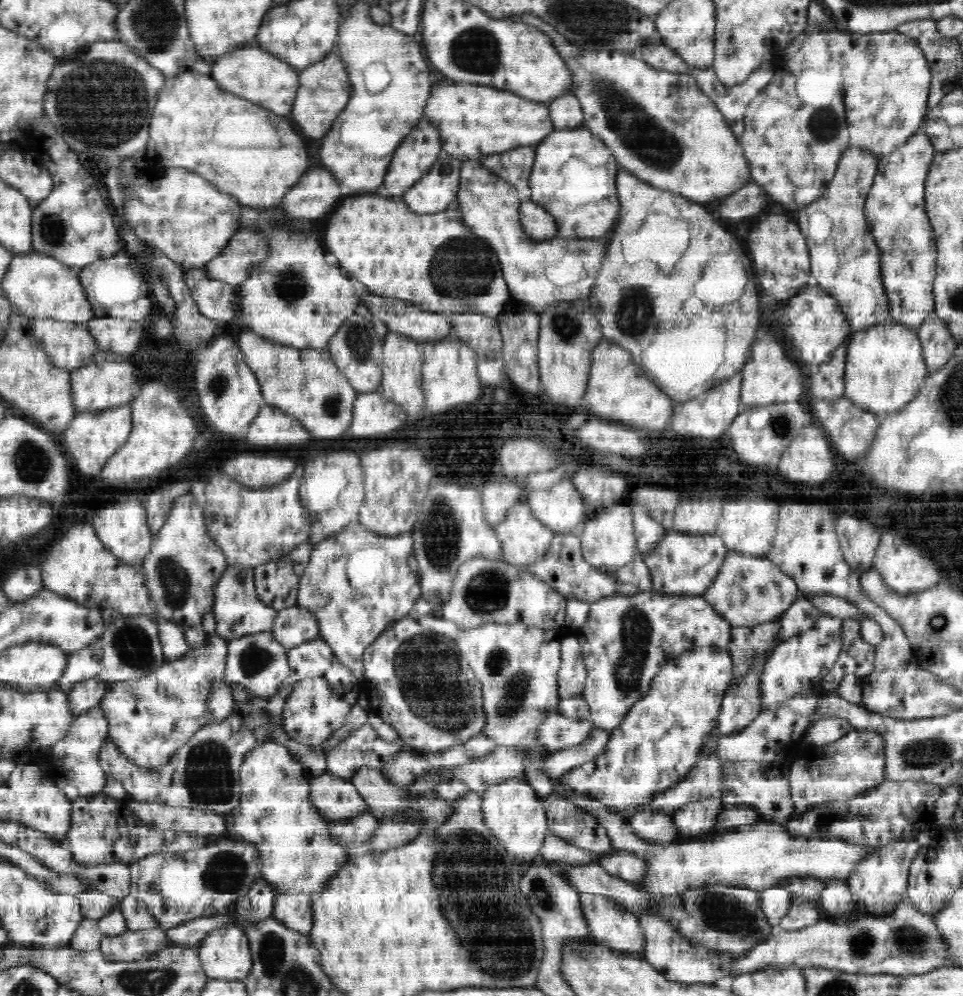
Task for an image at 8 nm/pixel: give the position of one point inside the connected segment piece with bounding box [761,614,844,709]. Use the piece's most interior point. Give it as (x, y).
(793, 667)

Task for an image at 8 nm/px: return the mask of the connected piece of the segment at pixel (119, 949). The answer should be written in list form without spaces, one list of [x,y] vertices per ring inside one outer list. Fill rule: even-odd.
[[[158,927],[150,929],[130,930],[118,936],[104,937],[100,950],[104,958],[110,962],[138,961],[174,946],[168,937],[168,931]]]

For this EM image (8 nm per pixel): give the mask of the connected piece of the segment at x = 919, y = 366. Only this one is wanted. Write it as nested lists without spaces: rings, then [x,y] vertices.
[[[890,322],[854,331],[848,343],[846,343],[847,360],[843,396],[849,398],[861,409],[877,413],[879,416],[904,408],[916,396],[922,381],[929,373],[924,351],[921,347],[921,339],[918,337],[918,331],[919,329]]]

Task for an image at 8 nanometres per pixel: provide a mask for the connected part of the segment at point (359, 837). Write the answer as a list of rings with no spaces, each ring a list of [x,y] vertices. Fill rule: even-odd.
[[[365,813],[350,820],[331,822],[330,829],[332,829],[332,835],[338,841],[343,842],[346,849],[350,850],[362,844],[368,845],[378,826],[380,826],[380,822],[376,820],[376,817]]]

